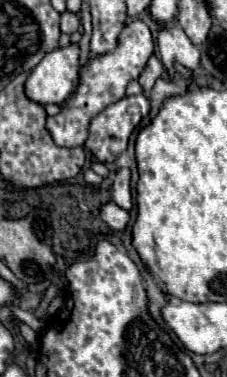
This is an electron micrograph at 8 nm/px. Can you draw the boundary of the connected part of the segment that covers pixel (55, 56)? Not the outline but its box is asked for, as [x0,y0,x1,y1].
[26,45,78,105]

